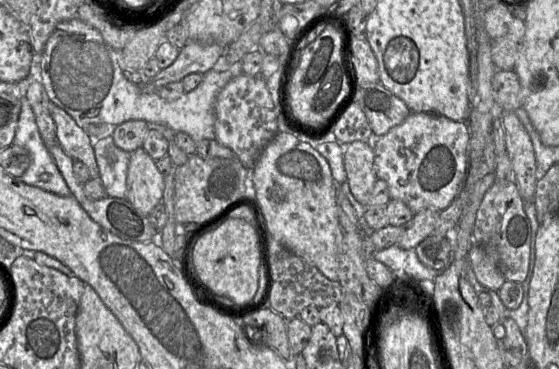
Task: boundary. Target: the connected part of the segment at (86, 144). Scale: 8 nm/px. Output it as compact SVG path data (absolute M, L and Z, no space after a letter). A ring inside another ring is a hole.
M51 101L49 111L56 125L57 144L74 161L82 162L88 168L92 179L99 179L93 141L87 132Z

